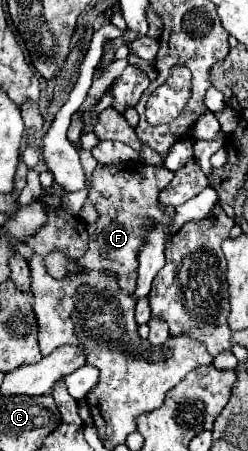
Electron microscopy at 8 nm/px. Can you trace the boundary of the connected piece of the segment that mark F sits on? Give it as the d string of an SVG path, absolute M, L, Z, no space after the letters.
M123 162L121 166L97 164L89 190L89 202L93 202L99 212L95 240L93 236L89 238L89 250L79 260L65 258L61 252L49 254L49 258L45 258L45 270L49 270L53 278L65 278L81 270L113 272L121 290L131 294L137 282L137 252L147 230L153 222L169 222L169 216L157 208L157 196L171 180L173 172L163 166L147 166L141 162Z

